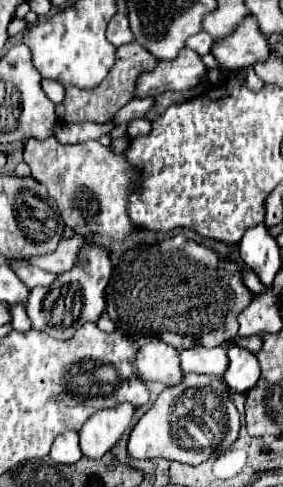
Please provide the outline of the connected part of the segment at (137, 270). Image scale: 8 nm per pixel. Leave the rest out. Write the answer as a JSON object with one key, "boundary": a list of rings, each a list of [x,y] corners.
{"boundary":[[[180,232],[178,236],[162,242],[144,242],[122,252],[106,286],[106,312],[116,324],[116,330],[132,340],[144,336],[158,338],[178,350],[192,344],[222,346],[238,334],[236,316],[244,310],[244,306],[248,306],[250,298],[252,292],[244,286],[242,274],[238,274],[238,264],[230,258],[220,258],[212,248],[206,248],[202,244],[202,236],[196,232]]]}

